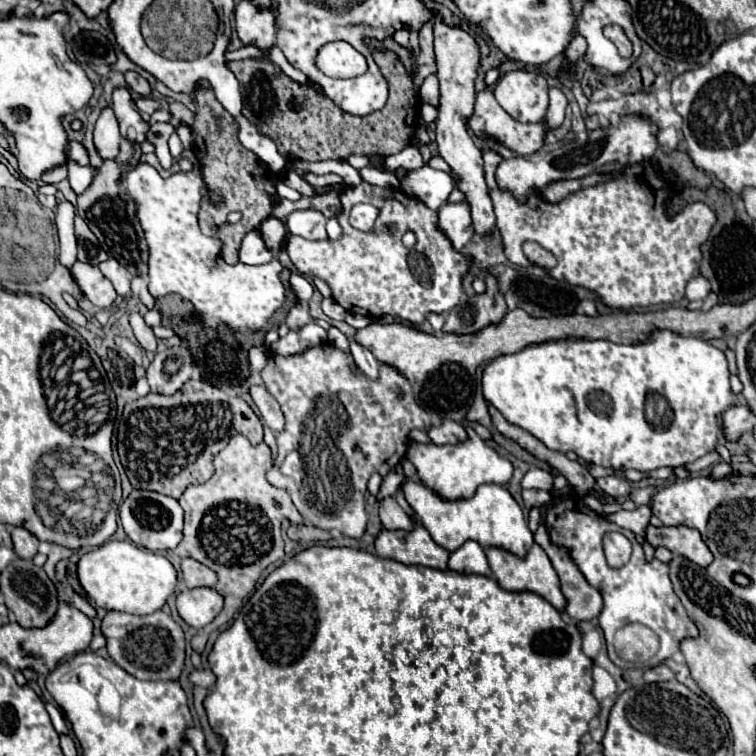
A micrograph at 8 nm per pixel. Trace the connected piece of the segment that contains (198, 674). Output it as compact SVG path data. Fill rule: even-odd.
M194 670L190 674L190 680L194 686L204 686L204 688L212 688L216 684L216 676L212 670Z

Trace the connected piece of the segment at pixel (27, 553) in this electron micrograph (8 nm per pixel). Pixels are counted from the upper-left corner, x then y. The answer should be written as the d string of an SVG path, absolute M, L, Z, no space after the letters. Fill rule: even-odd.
M14 526L10 530L12 534L12 542L14 542L14 552L20 556L20 558L26 558L26 560L32 560L38 552L38 544L40 540L30 534L26 528L20 528L20 526Z

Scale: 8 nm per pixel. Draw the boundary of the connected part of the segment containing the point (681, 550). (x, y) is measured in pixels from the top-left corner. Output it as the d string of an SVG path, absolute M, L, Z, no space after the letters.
M648 526L646 540L652 546L666 546L670 552L686 556L698 566L712 564L712 552L704 544L698 530L688 526Z

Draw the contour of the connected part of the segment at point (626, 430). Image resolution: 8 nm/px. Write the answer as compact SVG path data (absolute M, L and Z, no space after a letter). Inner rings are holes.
M652 330L648 334L648 340L638 342L638 344L616 344L610 340L586 340L586 338L562 338L562 340L530 344L516 354L502 354L502 356L492 358L484 366L482 392L484 392L486 402L492 404L510 424L524 428L526 432L536 436L550 450L574 452L582 460L588 460L588 462L604 466L604 468L612 468L616 472L624 472L630 468L640 470L640 472L650 472L660 466L684 466L684 464L698 460L700 456L712 452L718 444L718 436L720 436L718 416L732 404L738 404L738 396L734 396L730 392L730 372L728 372L728 362L726 362L724 352L714 348L710 342L706 342L702 338L682 336L672 330Z

